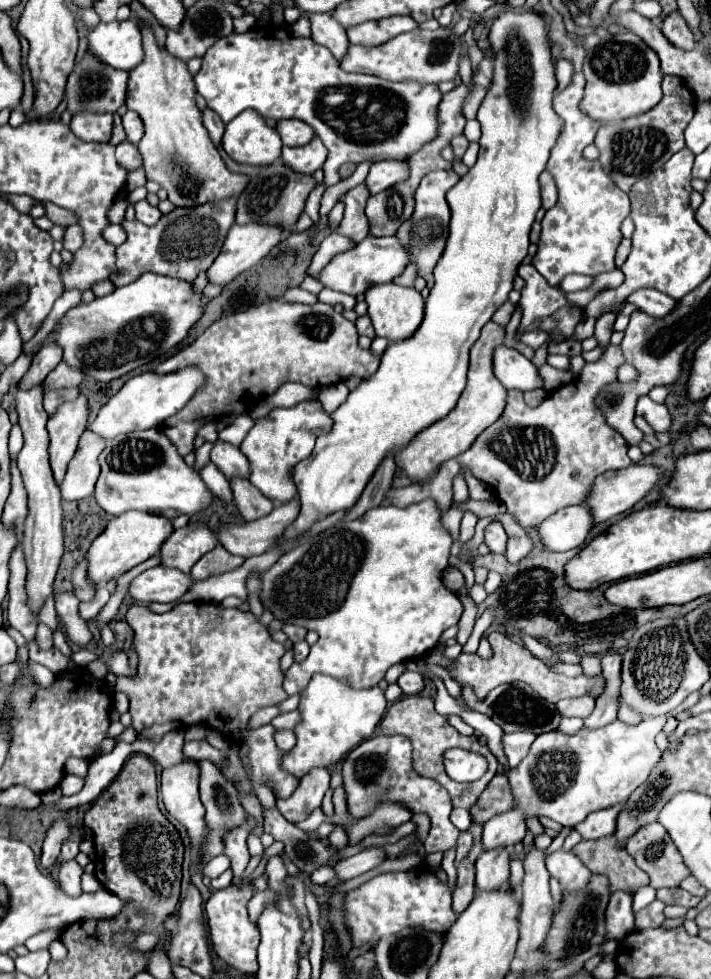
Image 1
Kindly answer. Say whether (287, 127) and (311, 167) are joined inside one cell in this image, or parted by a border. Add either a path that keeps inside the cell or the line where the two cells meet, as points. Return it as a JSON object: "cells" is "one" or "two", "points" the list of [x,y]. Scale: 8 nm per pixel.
{"cells":"two","points":[[283,145],[291,147],[305,146],[306,144],[309,144],[312,141],[312,138],[314,138],[315,135]]}

